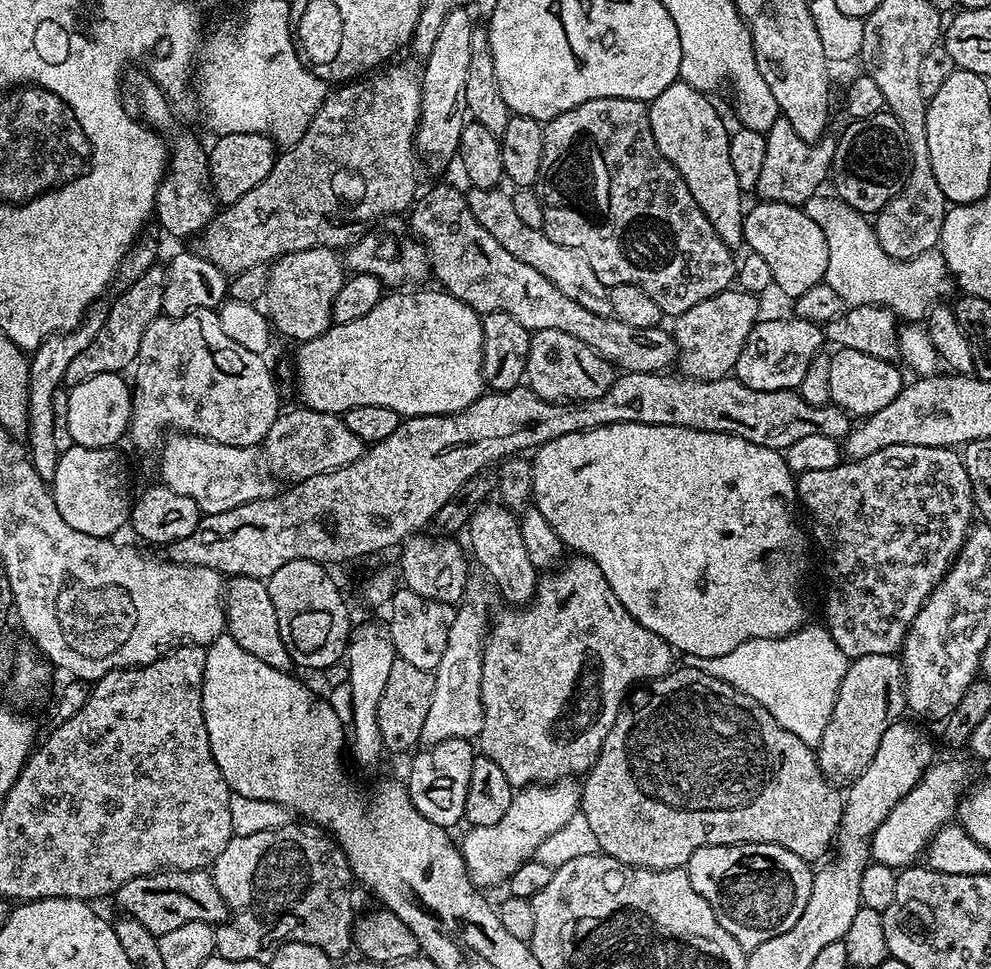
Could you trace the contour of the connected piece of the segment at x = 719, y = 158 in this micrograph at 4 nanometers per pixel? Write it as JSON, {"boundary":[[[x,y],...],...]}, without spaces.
{"boundary":[[[677,82],[666,86],[658,98],[654,98],[648,104],[648,117],[650,118],[650,130],[654,134],[654,142],[658,150],[669,162],[676,167],[678,174],[686,182],[690,194],[694,194],[694,202],[702,206],[702,214],[710,218],[710,226],[714,226],[714,234],[722,238],[724,245],[730,249],[739,249],[744,241],[744,218],[746,204],[743,204],[742,193],[738,186],[738,177],[734,175],[734,169],[730,163],[730,128],[724,125],[720,112],[711,104],[709,97],[703,92],[694,90],[689,84]]]}

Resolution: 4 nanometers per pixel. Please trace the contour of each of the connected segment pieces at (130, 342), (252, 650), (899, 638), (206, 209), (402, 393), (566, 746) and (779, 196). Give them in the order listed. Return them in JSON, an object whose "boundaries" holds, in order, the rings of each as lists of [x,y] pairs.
{"boundaries":[[[[154,266],[150,270],[146,270],[146,274],[142,274],[142,278],[138,278],[138,282],[134,282],[128,288],[123,289],[119,293],[120,297],[112,305],[107,305],[104,325],[98,330],[98,334],[92,339],[90,346],[86,346],[86,350],[82,350],[80,354],[75,355],[70,361],[70,366],[66,366],[64,384],[68,386],[81,384],[86,382],[86,378],[94,378],[98,374],[106,374],[107,372],[123,373],[124,368],[131,369],[136,363],[136,355],[142,346],[142,334],[146,334],[146,326],[150,326],[150,322],[154,322],[154,318],[161,315],[163,289],[164,268],[160,266]]],[[[245,576],[231,577],[224,590],[224,618],[227,635],[232,636],[234,642],[246,650],[246,654],[262,658],[262,662],[266,662],[266,666],[274,666],[274,670],[293,671],[292,655],[282,642],[282,634],[278,630],[278,610],[274,610],[274,602],[265,581]]],[[[899,444],[898,446],[886,446],[882,450],[878,450],[878,454],[874,458],[874,464],[876,464],[876,484],[864,484],[868,480],[868,476],[864,472],[852,472],[853,465],[848,462],[842,462],[838,466],[834,466],[830,470],[814,470],[813,472],[801,472],[795,477],[796,481],[796,499],[802,505],[806,511],[812,515],[812,532],[810,528],[810,536],[816,539],[818,547],[824,551],[824,572],[832,579],[832,588],[836,591],[836,600],[828,600],[824,604],[824,620],[823,623],[828,629],[830,638],[834,638],[834,642],[838,646],[838,650],[842,650],[842,654],[849,658],[855,658],[857,656],[865,656],[866,654],[886,654],[887,656],[899,653],[900,648],[904,644],[904,636],[908,632],[908,625],[914,622],[914,618],[918,614],[918,610],[922,608],[924,603],[927,602],[928,596],[936,589],[936,585],[944,579],[949,568],[952,566],[953,560],[956,559],[956,555],[959,554],[961,546],[964,544],[964,540],[969,534],[970,529],[973,527],[974,519],[974,505],[972,503],[972,487],[970,486],[970,478],[966,474],[966,466],[964,465],[964,457],[956,448],[935,448],[934,446],[910,446],[909,444]]],[[[180,132],[170,140],[170,151],[166,171],[160,180],[156,191],[156,206],[154,220],[157,220],[172,236],[192,236],[203,233],[204,228],[215,218],[218,211],[218,201],[210,187],[210,173],[208,171],[208,152],[200,145],[200,140],[192,132]]],[[[392,290],[389,294],[381,295],[378,306],[374,306],[374,310],[370,310],[370,314],[362,314],[362,318],[354,318],[354,322],[346,322],[345,324],[333,323],[331,328],[326,329],[318,338],[310,338],[303,341],[299,345],[300,348],[296,352],[296,380],[300,383],[300,400],[299,403],[305,408],[313,408],[315,412],[335,412],[343,414],[351,410],[354,406],[387,406],[389,410],[394,410],[402,418],[410,416],[450,416],[454,412],[461,412],[466,406],[470,406],[478,397],[484,395],[486,385],[484,383],[484,375],[482,374],[482,316],[481,313],[475,312],[470,306],[466,306],[466,302],[462,302],[458,298],[454,298],[449,292],[443,290],[435,290],[436,292],[400,292],[404,290]]],[[[579,554],[573,555],[571,558],[573,560],[569,559],[559,570],[539,577],[535,597],[527,604],[509,607],[507,609],[509,612],[502,613],[497,620],[495,617],[484,644],[484,657],[482,658],[484,721],[478,737],[479,751],[486,758],[490,758],[490,762],[496,763],[501,768],[502,774],[506,774],[506,778],[516,790],[528,785],[552,785],[573,775],[570,774],[572,772],[587,773],[606,742],[606,734],[610,734],[614,722],[620,717],[626,703],[626,693],[645,682],[659,680],[660,677],[667,676],[674,668],[674,663],[672,664],[673,648],[665,640],[658,638],[658,634],[646,630],[646,626],[642,626],[642,622],[635,620],[626,610],[626,606],[622,606],[622,602],[618,602],[610,582],[606,582],[602,570],[598,570],[594,561]]],[[[783,118],[776,120],[766,133],[766,159],[762,165],[762,174],[758,177],[755,195],[761,201],[788,203],[802,206],[813,199],[816,192],[829,179],[832,160],[836,156],[836,140],[825,134],[819,140],[803,140],[794,134],[794,126]]]]}

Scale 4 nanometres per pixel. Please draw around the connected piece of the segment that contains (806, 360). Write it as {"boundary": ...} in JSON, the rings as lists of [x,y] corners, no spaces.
{"boundary":[[[761,319],[750,330],[742,354],[734,369],[735,379],[754,390],[796,390],[813,358],[821,355],[825,347],[824,329],[809,320],[767,320]]]}

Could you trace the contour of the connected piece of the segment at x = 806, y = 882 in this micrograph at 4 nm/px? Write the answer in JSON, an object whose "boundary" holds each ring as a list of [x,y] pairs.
{"boundary":[[[777,844],[706,846],[694,850],[686,865],[694,890],[698,890],[698,894],[710,902],[718,922],[722,922],[722,927],[729,934],[734,934],[736,941],[746,950],[757,948],[778,934],[786,934],[786,930],[790,930],[790,926],[802,918],[802,910],[806,910],[806,902],[810,898],[814,875],[813,869],[808,868],[811,868],[809,861]]]}

